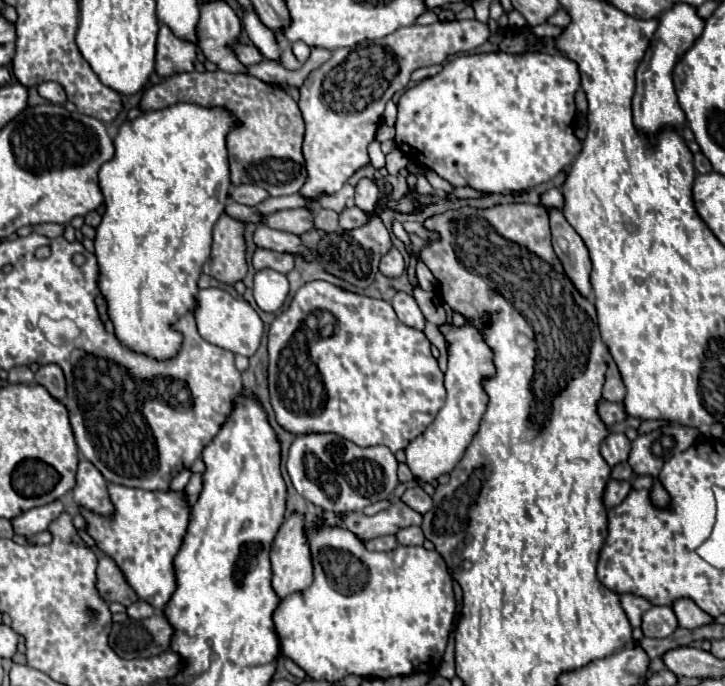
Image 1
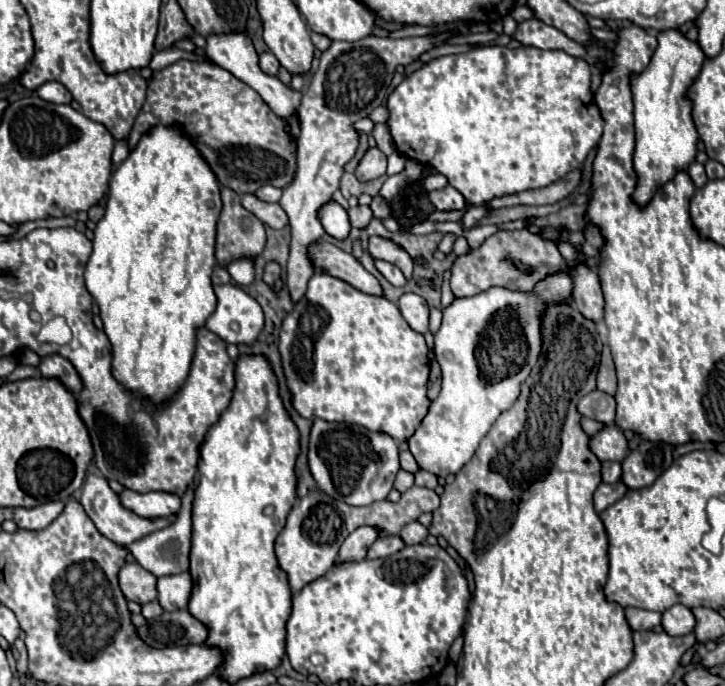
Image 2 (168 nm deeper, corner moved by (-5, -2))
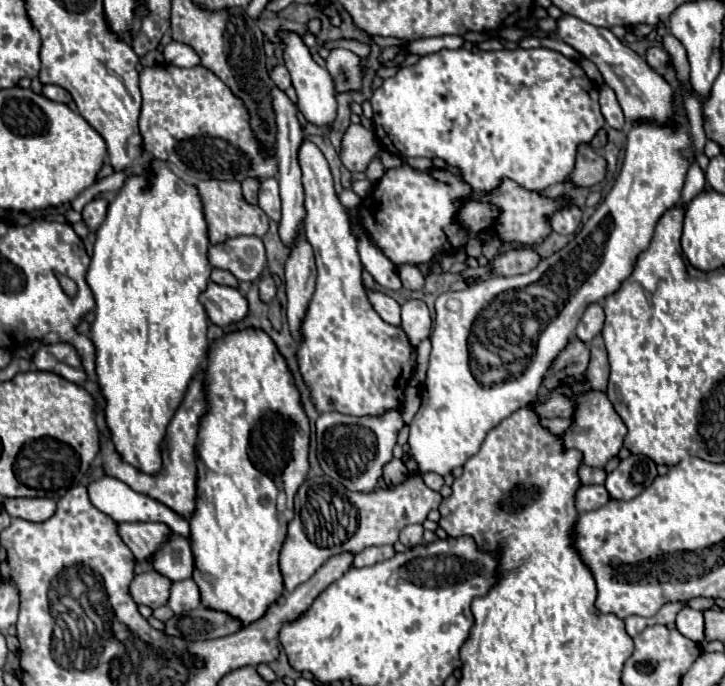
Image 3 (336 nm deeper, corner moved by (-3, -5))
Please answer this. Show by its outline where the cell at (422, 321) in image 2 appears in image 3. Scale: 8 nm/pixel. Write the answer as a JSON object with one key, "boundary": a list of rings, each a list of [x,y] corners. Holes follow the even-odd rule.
{"boundary":[[[407,300],[401,306],[401,328],[413,346],[431,334],[431,316],[423,300]]]}

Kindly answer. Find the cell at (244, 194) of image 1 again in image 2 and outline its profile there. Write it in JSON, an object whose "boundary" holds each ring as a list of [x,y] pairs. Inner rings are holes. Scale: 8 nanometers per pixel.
{"boundary":[[[259,187],[259,191],[255,191],[255,195],[267,203],[277,203],[281,199],[283,189],[279,187]]]}

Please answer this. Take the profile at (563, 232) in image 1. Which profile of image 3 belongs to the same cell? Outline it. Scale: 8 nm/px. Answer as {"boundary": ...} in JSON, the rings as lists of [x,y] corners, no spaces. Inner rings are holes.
{"boundary":[[[597,302],[589,304],[577,324],[577,338],[581,338],[583,342],[591,342],[591,338],[603,330],[603,322],[605,322],[605,314],[601,304]]]}

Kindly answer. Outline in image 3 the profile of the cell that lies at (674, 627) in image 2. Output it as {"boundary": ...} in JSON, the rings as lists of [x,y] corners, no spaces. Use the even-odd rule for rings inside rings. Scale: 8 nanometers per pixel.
{"boundary":[[[683,606],[679,610],[679,614],[677,614],[675,626],[689,640],[701,642],[701,638],[703,638],[703,618],[701,618],[701,612],[697,612],[697,610],[689,608],[689,606]]]}

